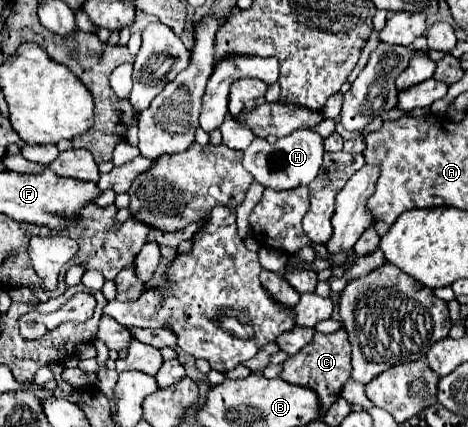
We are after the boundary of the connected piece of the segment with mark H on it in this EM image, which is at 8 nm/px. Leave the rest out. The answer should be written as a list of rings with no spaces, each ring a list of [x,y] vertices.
[[[294,130],[292,134],[278,138],[274,144],[268,144],[264,138],[254,138],[252,144],[244,150],[242,166],[252,174],[254,182],[272,190],[292,190],[298,186],[308,186],[322,166],[324,144],[322,138],[312,130]]]

